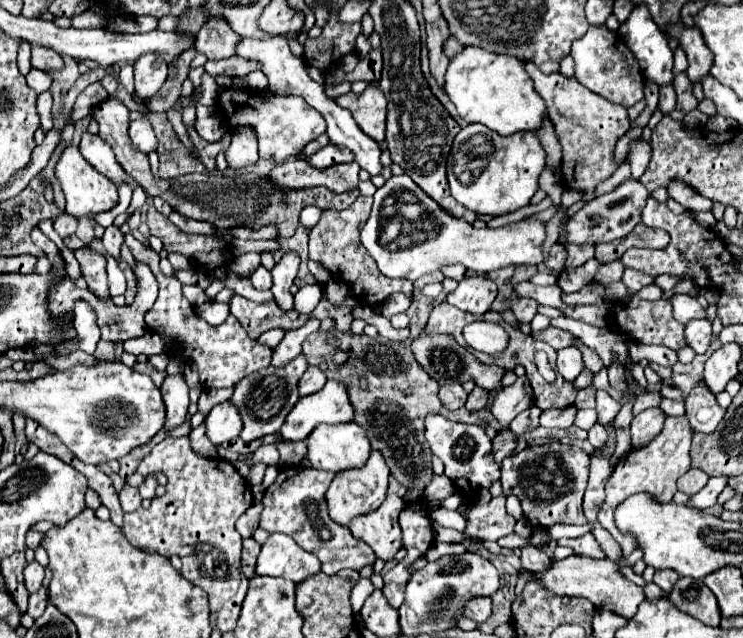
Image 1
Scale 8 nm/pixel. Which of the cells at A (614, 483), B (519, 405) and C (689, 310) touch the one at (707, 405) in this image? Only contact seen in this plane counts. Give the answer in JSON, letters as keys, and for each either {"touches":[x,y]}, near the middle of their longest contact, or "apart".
{"A":{"touches":[689,423]},"B":"apart","C":"apart"}

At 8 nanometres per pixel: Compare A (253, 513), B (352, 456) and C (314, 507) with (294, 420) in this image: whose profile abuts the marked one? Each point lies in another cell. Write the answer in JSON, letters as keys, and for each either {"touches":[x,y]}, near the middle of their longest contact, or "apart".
{"A":"apart","B":{"touches":[328,424]},"C":"apart"}

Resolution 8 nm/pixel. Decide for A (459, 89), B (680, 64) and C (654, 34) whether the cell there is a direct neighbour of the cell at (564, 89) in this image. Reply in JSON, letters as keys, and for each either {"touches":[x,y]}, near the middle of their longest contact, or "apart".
{"A":{"touches":[536,89]},"B":"apart","C":"apart"}

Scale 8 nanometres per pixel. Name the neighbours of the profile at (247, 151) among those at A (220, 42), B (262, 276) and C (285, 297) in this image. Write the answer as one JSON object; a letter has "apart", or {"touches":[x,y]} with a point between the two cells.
{"A":"apart","B":"apart","C":"apart"}

